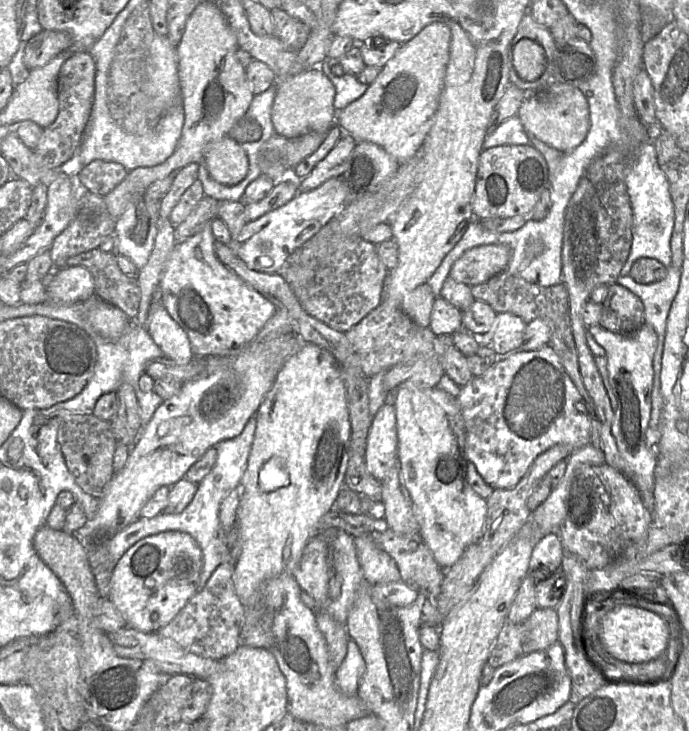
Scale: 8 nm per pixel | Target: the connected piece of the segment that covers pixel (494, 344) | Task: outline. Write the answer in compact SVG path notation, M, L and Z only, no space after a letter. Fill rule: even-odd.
M511 312L498 313L495 325L483 339L498 356L508 356L518 352L524 340L527 323Z

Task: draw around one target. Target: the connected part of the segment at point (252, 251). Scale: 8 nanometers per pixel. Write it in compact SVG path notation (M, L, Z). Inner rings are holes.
M342 177L331 178L314 190L298 192L283 206L247 222L228 246L250 269L277 274L293 252L338 214L345 205L347 192Z

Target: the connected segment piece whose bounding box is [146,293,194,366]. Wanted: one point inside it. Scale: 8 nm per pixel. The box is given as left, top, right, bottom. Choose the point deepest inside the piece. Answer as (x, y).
(172, 340)

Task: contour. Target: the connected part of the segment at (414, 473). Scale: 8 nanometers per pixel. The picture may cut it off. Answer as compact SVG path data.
M409 380L392 395L396 412L398 464L402 485L414 507L422 541L444 571L484 531L487 504L469 485L466 430L457 396L441 387L420 388Z

